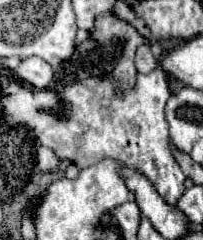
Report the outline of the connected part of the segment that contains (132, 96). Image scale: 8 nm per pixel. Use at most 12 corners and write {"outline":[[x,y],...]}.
{"outline":[[167,78],[65,86],[37,144],[79,170],[117,158],[167,204],[185,192],[163,120]]}

